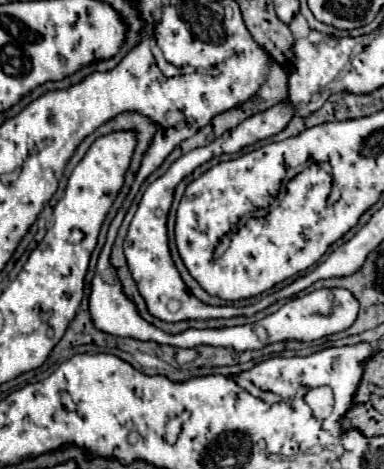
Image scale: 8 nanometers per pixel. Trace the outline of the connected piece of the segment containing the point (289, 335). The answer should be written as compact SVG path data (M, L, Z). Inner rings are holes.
M324 288L324 290L316 290L314 294L306 294L306 296L288 300L278 312L260 320L260 326L268 330L270 344L280 342L280 340L312 342L312 340L318 340L318 338L350 328L358 316L358 308L360 308L358 300L346 288L330 288L330 290Z

